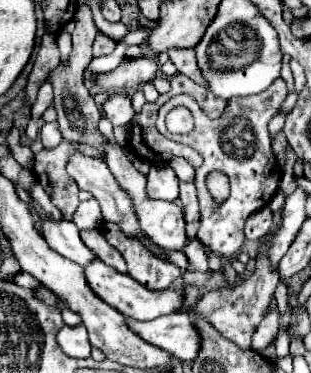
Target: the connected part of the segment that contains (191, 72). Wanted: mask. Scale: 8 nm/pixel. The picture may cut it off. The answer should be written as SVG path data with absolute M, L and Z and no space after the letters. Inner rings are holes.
M169 50L169 58L171 58L171 62L177 66L177 70L181 74L189 76L191 80L195 80L199 84L205 84L205 78L201 76L201 70L197 66L193 50Z

